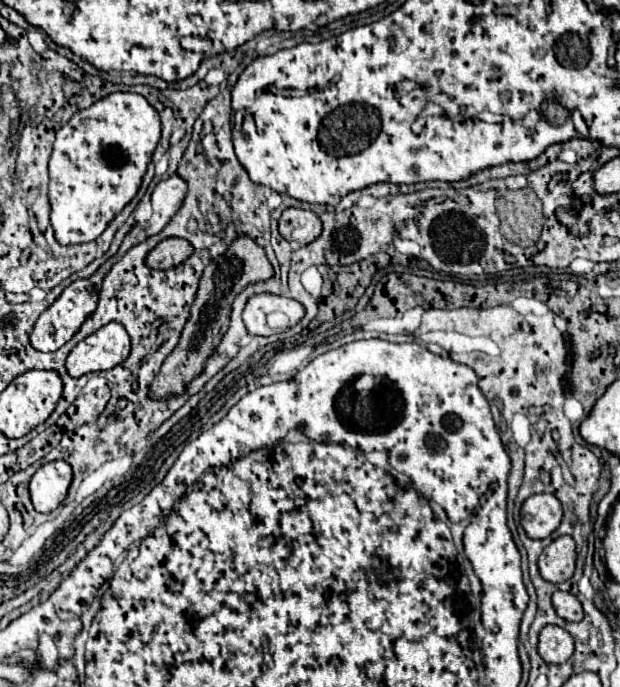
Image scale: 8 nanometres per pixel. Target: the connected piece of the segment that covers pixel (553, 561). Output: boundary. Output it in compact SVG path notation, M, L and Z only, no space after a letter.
M571 536L555 538L539 556L539 572L547 582L561 584L575 572L575 542Z

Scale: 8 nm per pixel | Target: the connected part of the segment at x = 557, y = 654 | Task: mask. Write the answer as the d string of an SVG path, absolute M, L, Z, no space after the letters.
M545 626L539 634L539 654L549 664L563 664L573 654L573 636L559 626Z

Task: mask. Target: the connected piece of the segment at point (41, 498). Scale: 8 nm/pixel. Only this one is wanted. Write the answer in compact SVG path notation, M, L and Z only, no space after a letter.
M65 460L43 464L31 478L29 492L37 512L53 512L65 498L71 484L71 466Z

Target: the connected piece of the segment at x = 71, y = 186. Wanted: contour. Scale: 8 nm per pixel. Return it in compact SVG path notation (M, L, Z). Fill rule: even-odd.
M113 92L73 114L73 118L57 132L49 160L51 226L59 244L83 244L101 236L107 224L135 198L159 138L161 120L157 110L143 96L133 92Z

